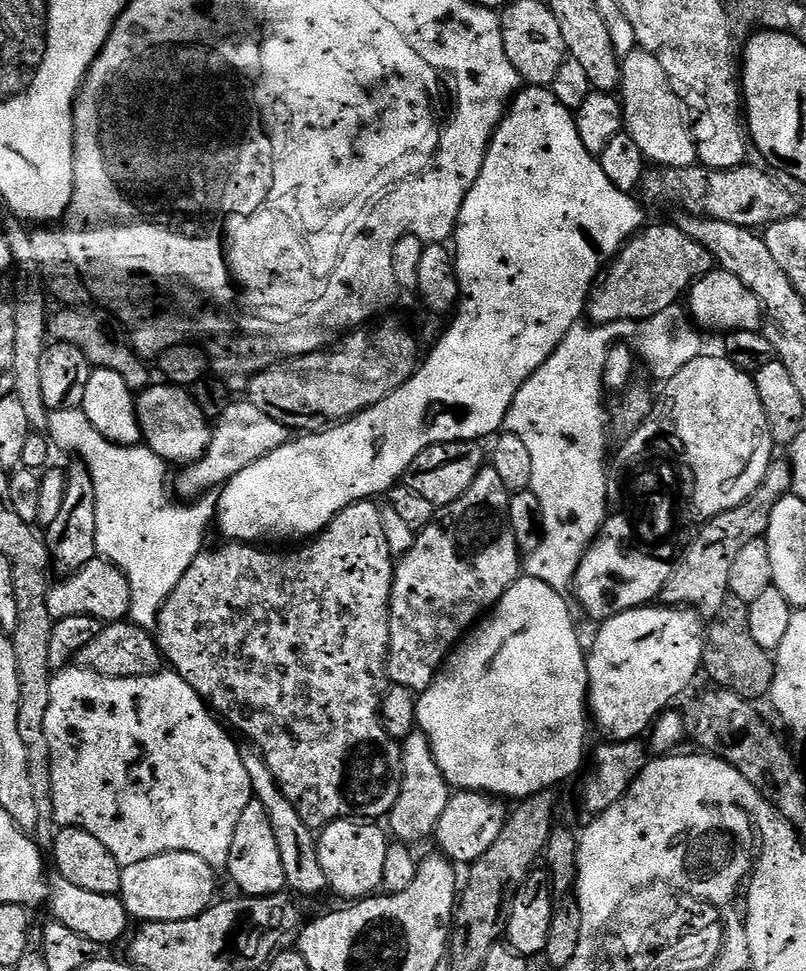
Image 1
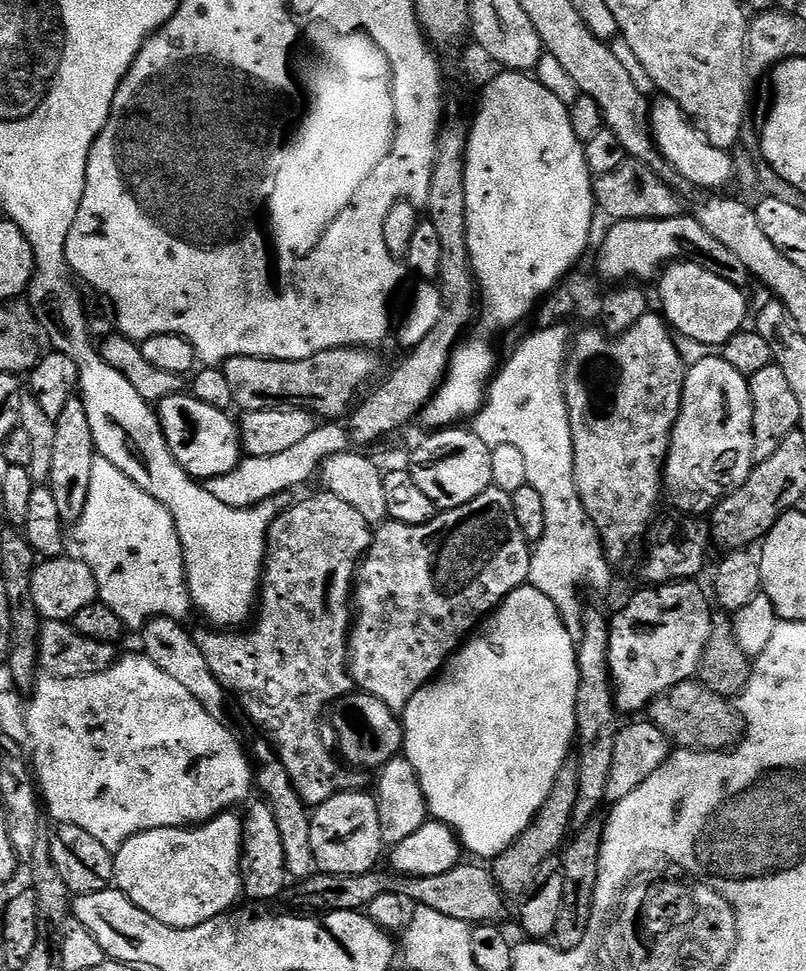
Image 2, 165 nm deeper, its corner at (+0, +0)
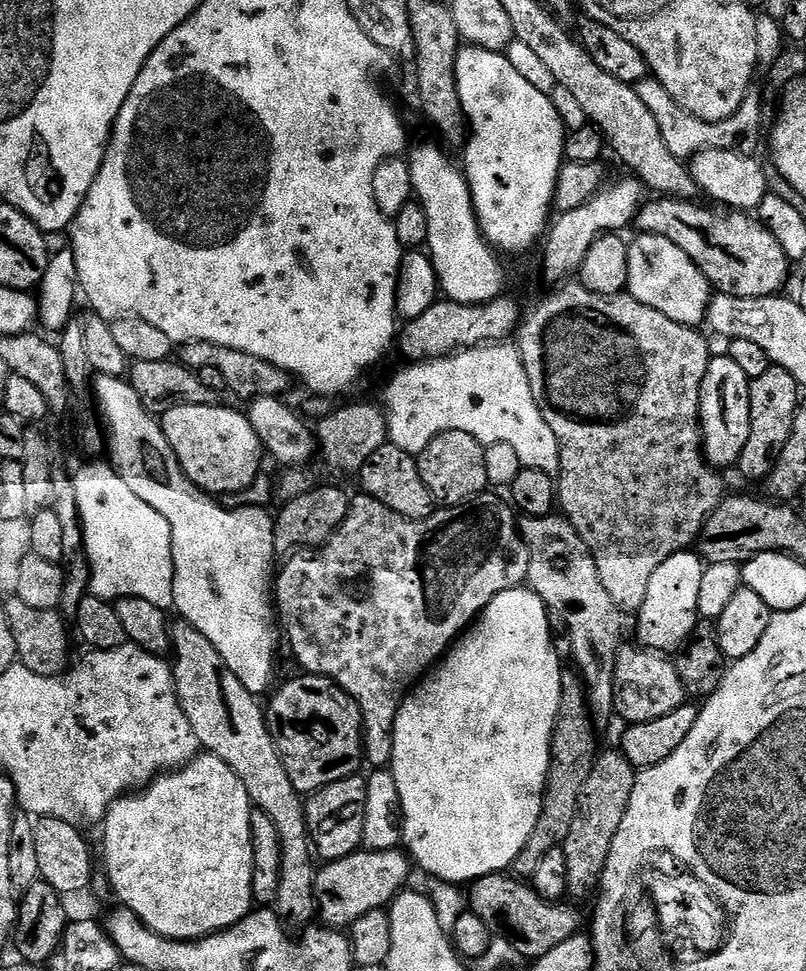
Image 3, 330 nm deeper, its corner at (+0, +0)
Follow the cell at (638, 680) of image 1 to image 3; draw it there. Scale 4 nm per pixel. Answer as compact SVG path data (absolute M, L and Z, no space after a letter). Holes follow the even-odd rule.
M695 551L679 552L650 578L650 586L646 586L646 602L642 602L639 612L635 613L636 636L643 647L661 654L672 654L684 647L688 635L695 630L700 620L698 610L698 593L702 591L702 574L705 561Z

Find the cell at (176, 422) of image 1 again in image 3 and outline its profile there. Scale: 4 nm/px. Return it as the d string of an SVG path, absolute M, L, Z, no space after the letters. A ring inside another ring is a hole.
M219 403L206 406L174 406L162 417L164 433L184 473L206 493L225 498L231 492L247 493L261 475L262 449L254 426L243 411L220 408Z

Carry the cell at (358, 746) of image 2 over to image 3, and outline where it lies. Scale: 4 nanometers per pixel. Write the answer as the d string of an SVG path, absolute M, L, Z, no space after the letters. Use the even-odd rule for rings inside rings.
M299 675L286 681L276 693L271 693L272 701L266 704L266 719L274 746L282 758L282 766L286 766L290 782L294 782L294 790L301 794L311 794L361 771L360 764L365 763L364 716L358 702L354 702L354 698L343 692L334 681L324 676Z

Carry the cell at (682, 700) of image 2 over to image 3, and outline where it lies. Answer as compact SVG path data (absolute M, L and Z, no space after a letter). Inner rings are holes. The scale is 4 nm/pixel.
M643 646L635 647L621 647L619 654L616 655L616 665L614 666L615 715L619 719L621 716L625 725L654 722L654 718L662 718L665 714L678 710L686 702L684 683L678 674L675 663L667 655L651 651Z

